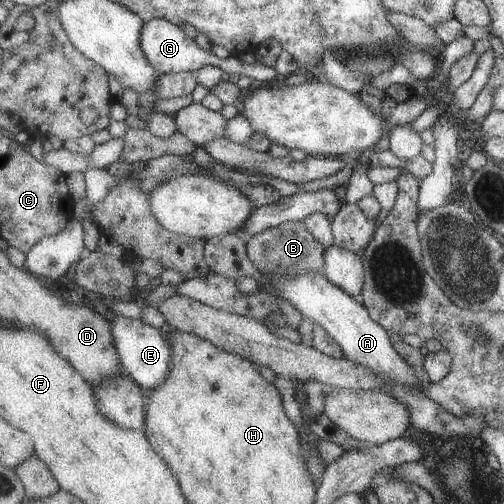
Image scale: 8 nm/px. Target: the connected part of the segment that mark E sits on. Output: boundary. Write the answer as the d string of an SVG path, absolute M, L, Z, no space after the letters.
M117 315L111 320L111 330L113 330L115 348L117 348L125 372L137 384L140 384L146 393L159 388L170 375L171 364L173 364L171 362L173 348L169 344L169 338L162 333L162 329L153 328L140 319Z

